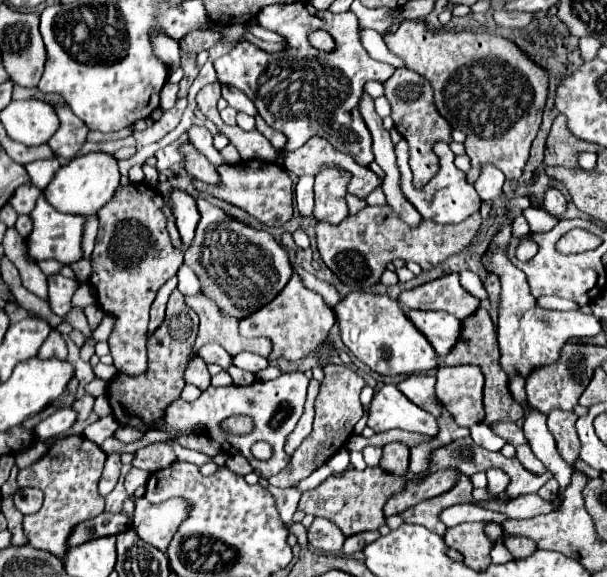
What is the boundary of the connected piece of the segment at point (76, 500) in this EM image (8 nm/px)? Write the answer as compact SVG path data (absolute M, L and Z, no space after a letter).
M82 434L60 436L48 452L28 468L18 472L18 486L40 488L44 492L44 506L30 516L24 516L24 532L30 546L46 550L56 556L66 554L66 538L72 528L88 518L104 512L104 496L98 494L98 480L104 468L106 454Z

